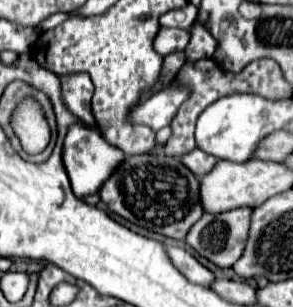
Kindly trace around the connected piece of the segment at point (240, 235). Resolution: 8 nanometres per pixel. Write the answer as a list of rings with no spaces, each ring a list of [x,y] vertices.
[[[237,208],[237,210],[229,210],[223,214],[203,214],[189,230],[185,242],[197,250],[203,258],[207,258],[209,262],[221,266],[221,268],[231,268],[247,242],[247,232],[249,232],[249,218],[251,218],[251,208]]]

